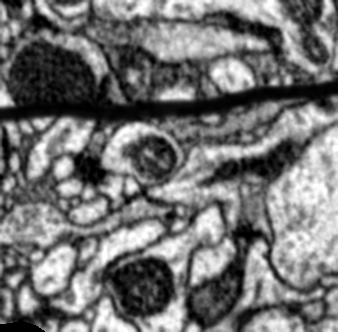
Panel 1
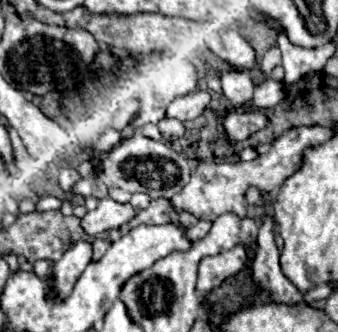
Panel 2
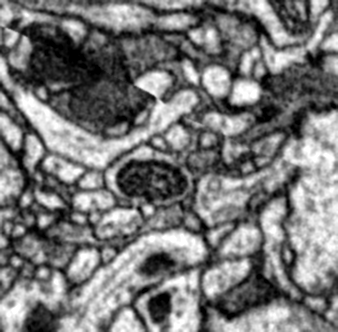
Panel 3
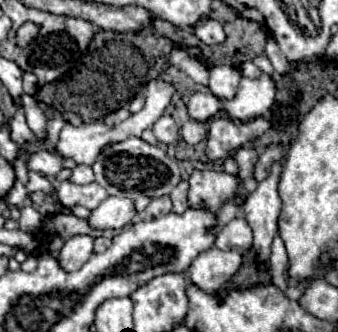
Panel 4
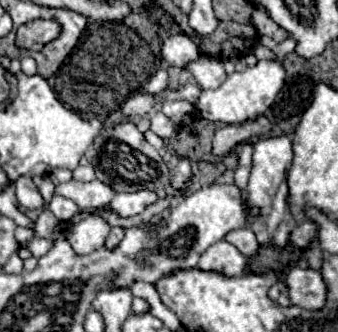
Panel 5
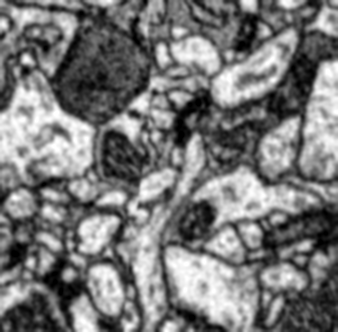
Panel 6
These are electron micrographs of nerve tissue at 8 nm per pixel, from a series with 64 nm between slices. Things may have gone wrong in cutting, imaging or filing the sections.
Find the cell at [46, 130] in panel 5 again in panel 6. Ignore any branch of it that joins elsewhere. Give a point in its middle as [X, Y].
[36, 140]

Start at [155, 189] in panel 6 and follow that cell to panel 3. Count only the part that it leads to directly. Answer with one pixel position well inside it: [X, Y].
[122, 222]

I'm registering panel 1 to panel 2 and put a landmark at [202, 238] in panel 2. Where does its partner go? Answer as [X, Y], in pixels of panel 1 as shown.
[195, 227]

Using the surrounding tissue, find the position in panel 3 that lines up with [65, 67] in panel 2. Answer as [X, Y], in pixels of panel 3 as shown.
[82, 69]

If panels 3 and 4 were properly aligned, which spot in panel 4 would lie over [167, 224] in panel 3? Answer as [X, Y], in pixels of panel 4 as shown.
[156, 218]

